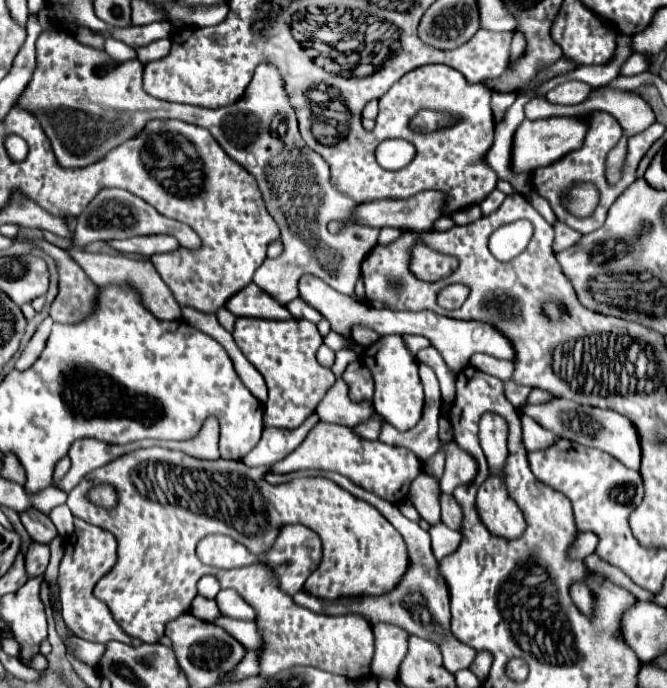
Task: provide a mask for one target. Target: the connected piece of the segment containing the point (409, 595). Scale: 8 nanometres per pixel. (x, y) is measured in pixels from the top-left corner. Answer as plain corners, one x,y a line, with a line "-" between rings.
402,578
400,584
396,586
396,590
392,592
386,592
386,594
380,594
380,596
350,596
350,598
336,598
334,602
332,600
324,600
324,598
306,598
308,594
304,590
298,592
298,598
296,602
302,602
302,606
308,606
310,610
314,612
320,612
320,614
346,614
346,612
358,612
358,614
364,614
364,618
368,618
370,624
374,622
396,622
396,626
404,626
404,630
412,632
414,636
420,636
420,638
436,638
436,642
440,642
440,648
442,648
442,658
444,658
444,667
448,672
458,672
462,668
468,668
476,656
476,652
470,648
470,646
464,646
462,642
458,642
452,632
448,630
450,626
450,590
448,590
448,584
444,578

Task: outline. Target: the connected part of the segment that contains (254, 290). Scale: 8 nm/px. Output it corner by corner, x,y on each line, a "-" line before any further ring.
254,282
236,292
224,304
238,318
264,318
264,320
290,320
286,306
278,304
270,294
260,290

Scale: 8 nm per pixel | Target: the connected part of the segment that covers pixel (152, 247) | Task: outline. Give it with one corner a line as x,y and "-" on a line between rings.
136,236
136,238
128,238
128,240
116,240
116,242
108,242
112,248
120,250
120,252
132,252
132,254
142,254
146,258
160,254
160,252
172,252
176,250
180,244
176,242
176,238
172,236

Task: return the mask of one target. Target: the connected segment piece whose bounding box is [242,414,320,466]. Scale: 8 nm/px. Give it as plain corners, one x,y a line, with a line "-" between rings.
312,414
302,426
286,430
286,428
264,428
260,442
256,448
242,460
248,466
270,466
282,458
286,458
294,448
302,444
310,428
318,422
320,418

